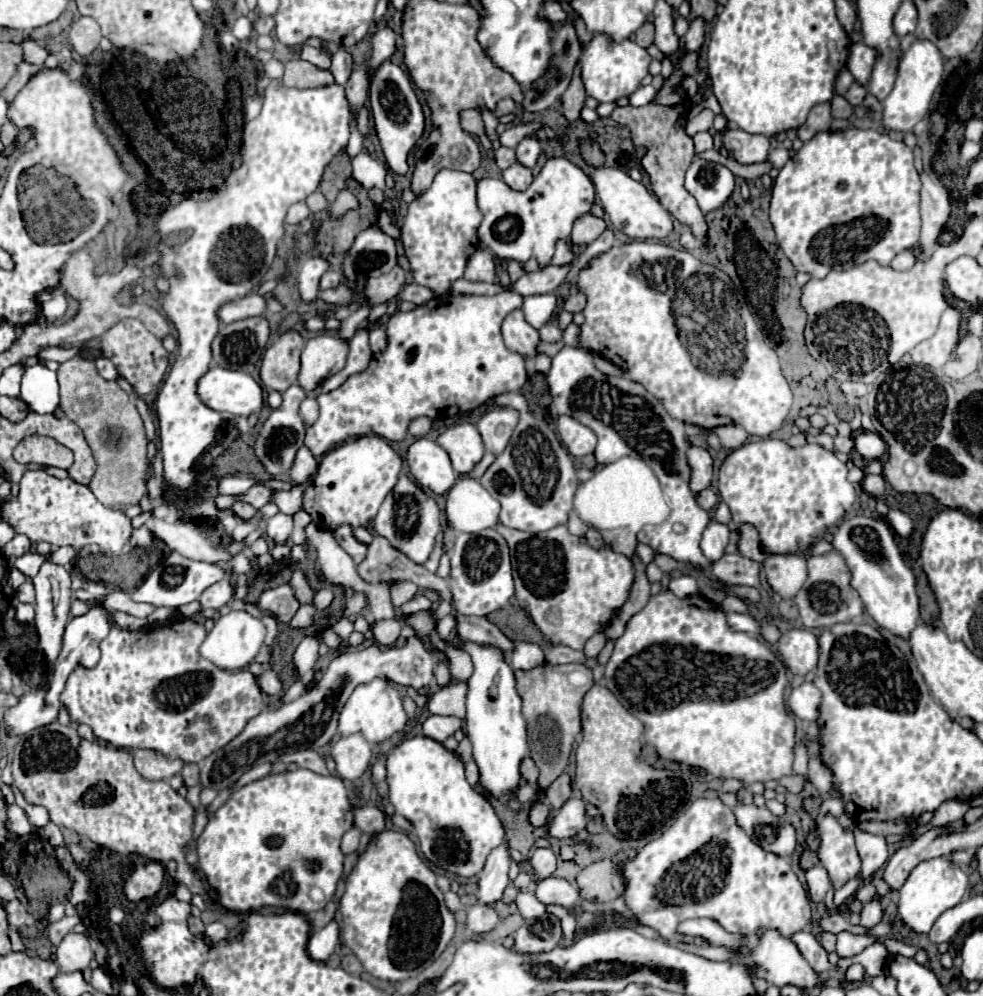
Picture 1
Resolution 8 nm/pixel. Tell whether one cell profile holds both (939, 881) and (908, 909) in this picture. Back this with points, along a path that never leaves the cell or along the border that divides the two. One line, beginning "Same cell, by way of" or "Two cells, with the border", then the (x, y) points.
Same cell, by way of (930, 900)

